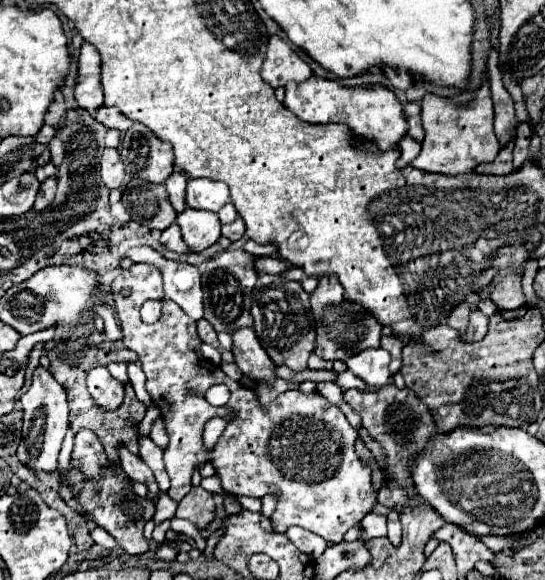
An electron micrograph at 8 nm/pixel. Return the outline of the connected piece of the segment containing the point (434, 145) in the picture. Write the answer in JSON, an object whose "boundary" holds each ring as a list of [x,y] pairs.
{"boundary":[[[485,80],[483,88],[475,92],[477,98],[469,106],[457,106],[455,102],[427,94],[421,102],[421,118],[425,128],[425,140],[421,154],[411,162],[413,168],[423,172],[457,176],[473,172],[477,164],[493,162],[501,150],[501,144],[493,132],[493,102],[489,92],[489,82]]]}

